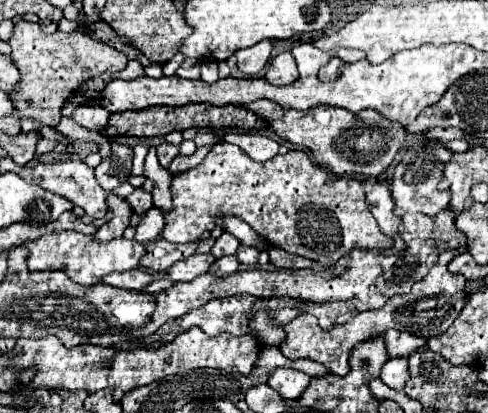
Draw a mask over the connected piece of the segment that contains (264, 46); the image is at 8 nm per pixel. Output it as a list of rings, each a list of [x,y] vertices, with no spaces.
[[[260,41],[260,43],[252,45],[252,47],[236,51],[238,69],[244,75],[250,75],[250,77],[260,73],[264,69],[264,65],[268,63],[268,59],[270,59],[270,51],[272,51],[272,43],[270,41]]]

